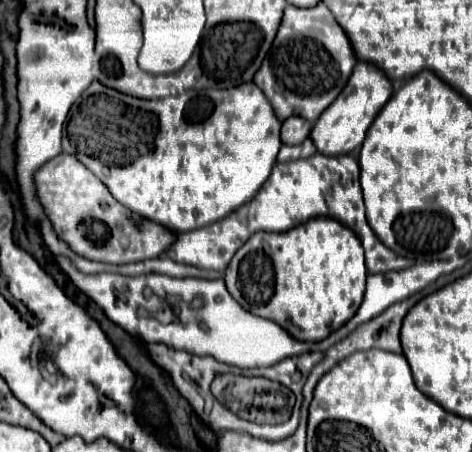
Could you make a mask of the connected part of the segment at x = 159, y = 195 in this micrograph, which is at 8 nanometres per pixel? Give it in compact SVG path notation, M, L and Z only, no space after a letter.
M93 82L69 116L63 152L89 168L133 214L181 234L219 222L259 192L281 148L279 128L281 122L253 82L233 90L189 90L161 100L139 100Z

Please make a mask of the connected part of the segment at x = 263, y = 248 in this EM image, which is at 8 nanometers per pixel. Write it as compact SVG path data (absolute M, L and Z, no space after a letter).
M313 218L279 234L255 232L235 252L225 270L229 294L247 312L277 322L299 342L325 340L353 318L363 300L365 278L361 242L333 218Z

